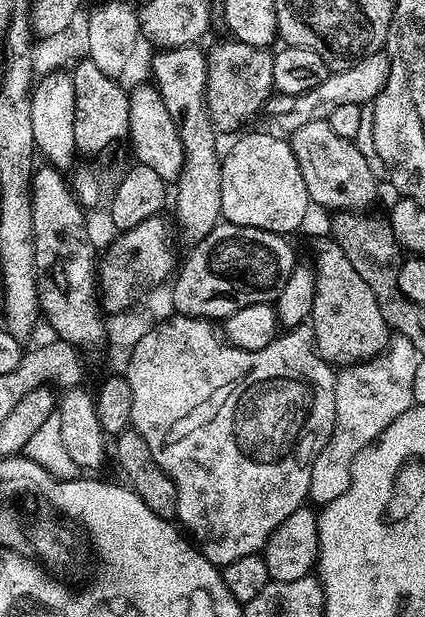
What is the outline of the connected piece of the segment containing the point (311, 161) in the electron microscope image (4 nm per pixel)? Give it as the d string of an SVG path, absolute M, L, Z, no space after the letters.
M327 120L306 123L290 135L290 144L306 182L309 200L332 213L366 211L376 199L379 182L355 142L334 133Z

